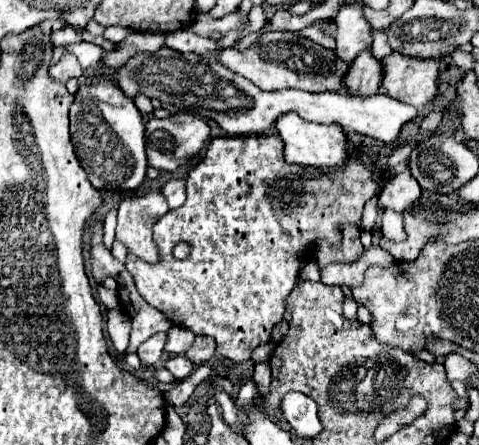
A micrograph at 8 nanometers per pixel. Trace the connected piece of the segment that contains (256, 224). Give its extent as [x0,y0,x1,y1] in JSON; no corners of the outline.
[126,135,384,361]

